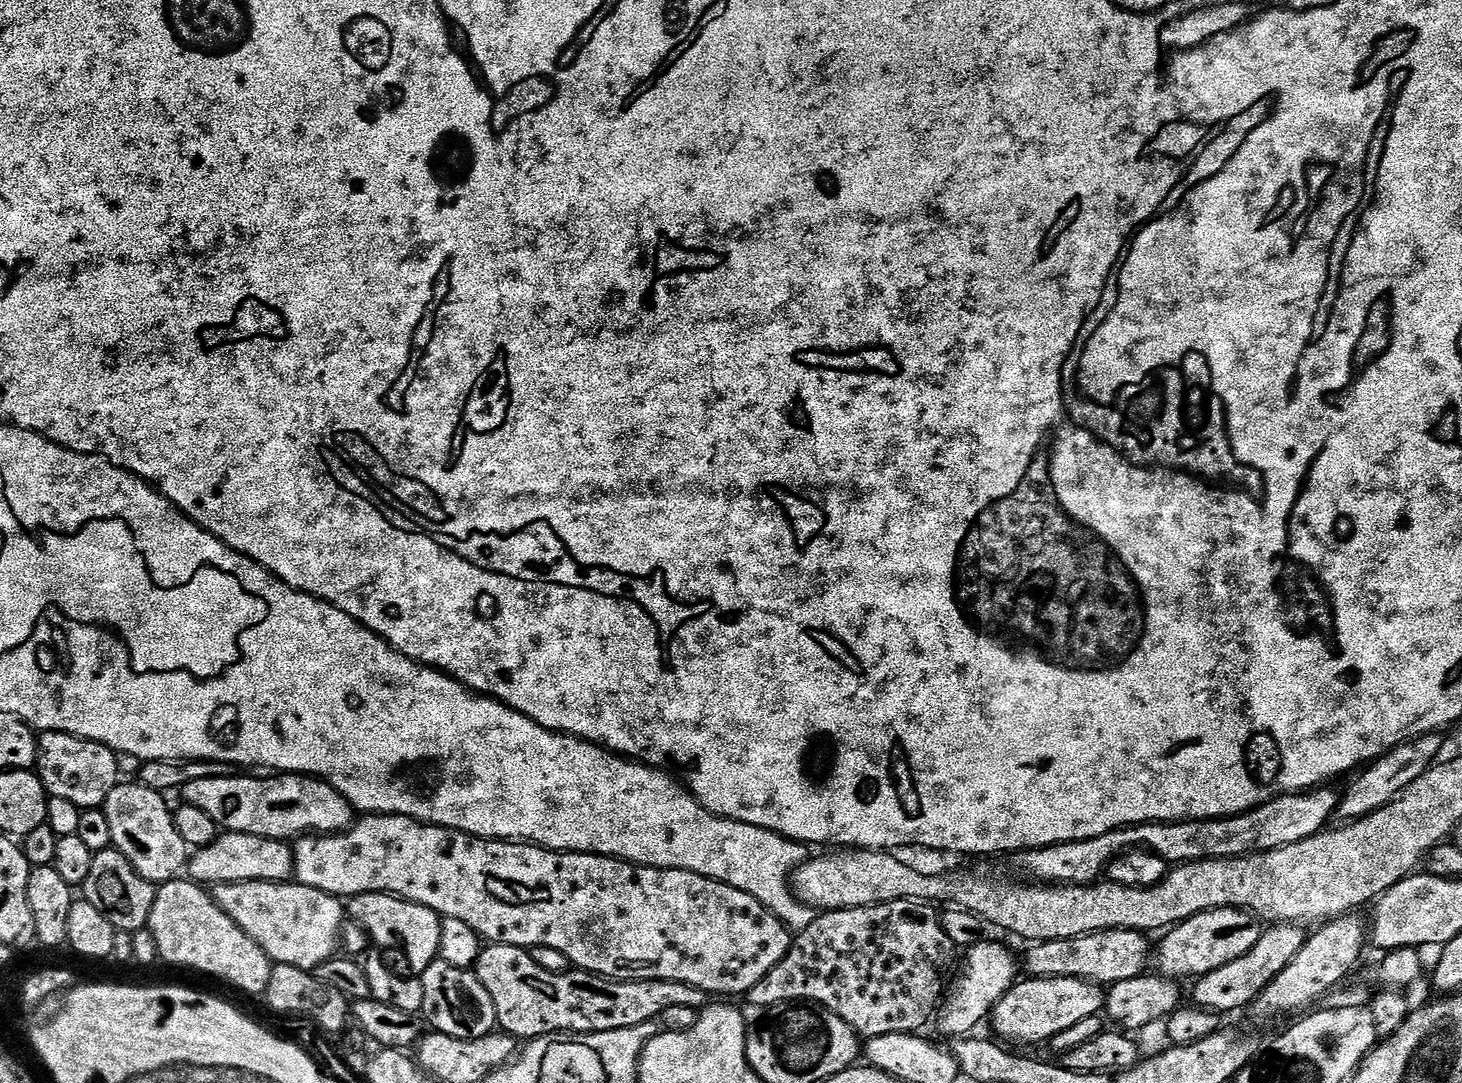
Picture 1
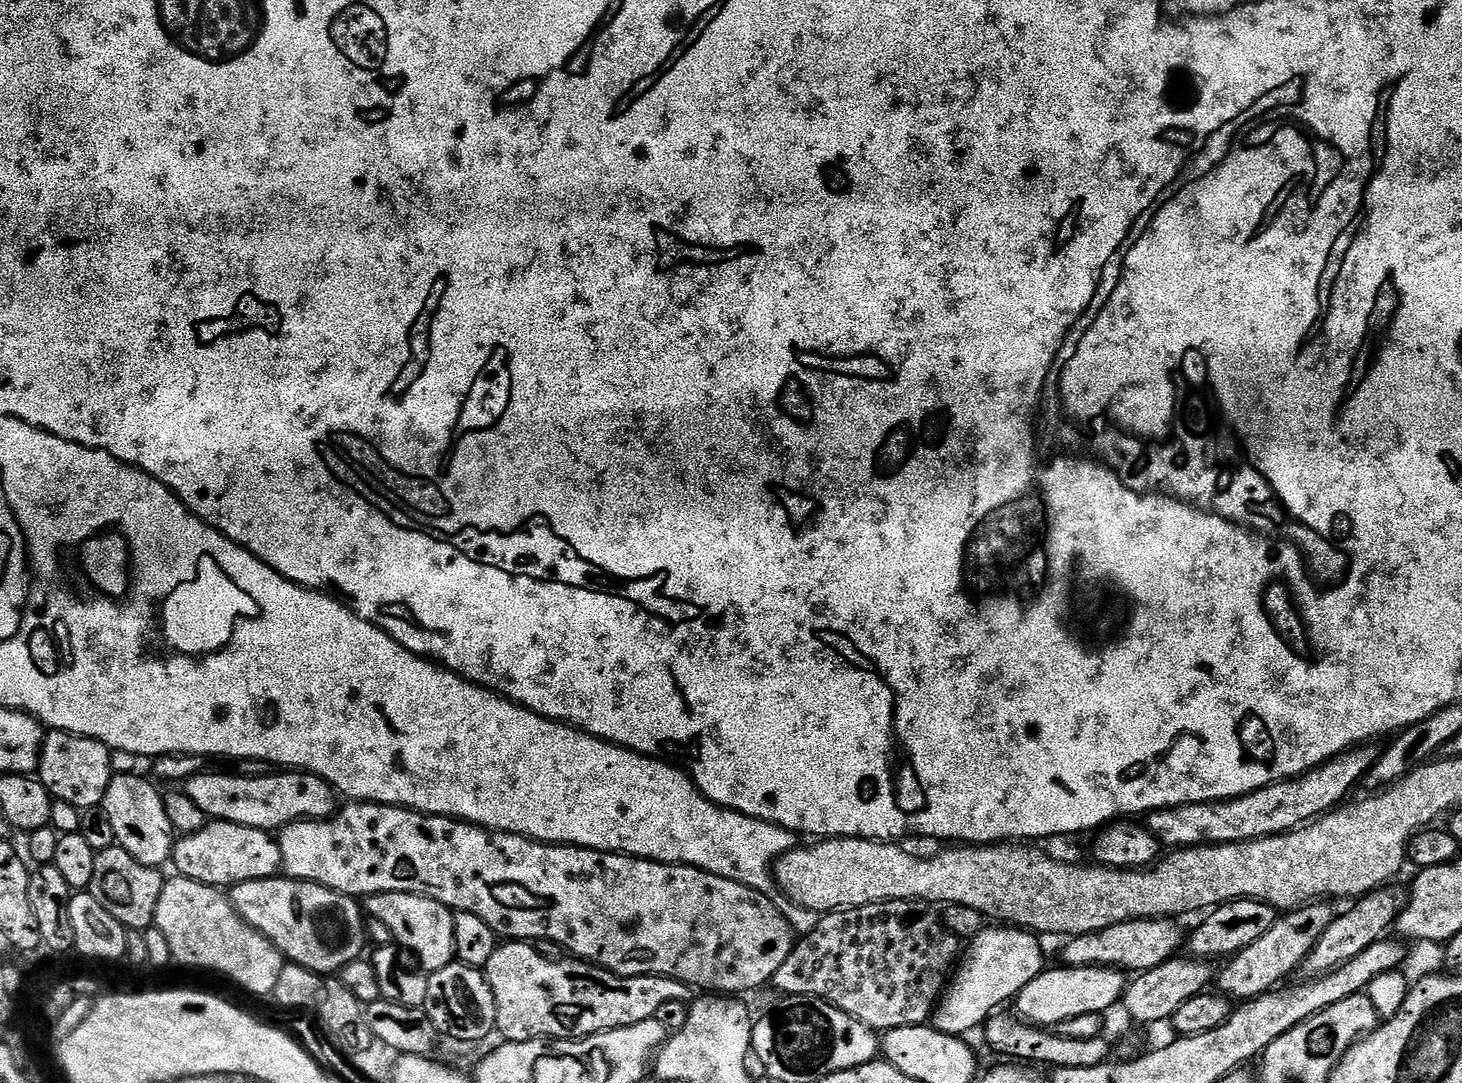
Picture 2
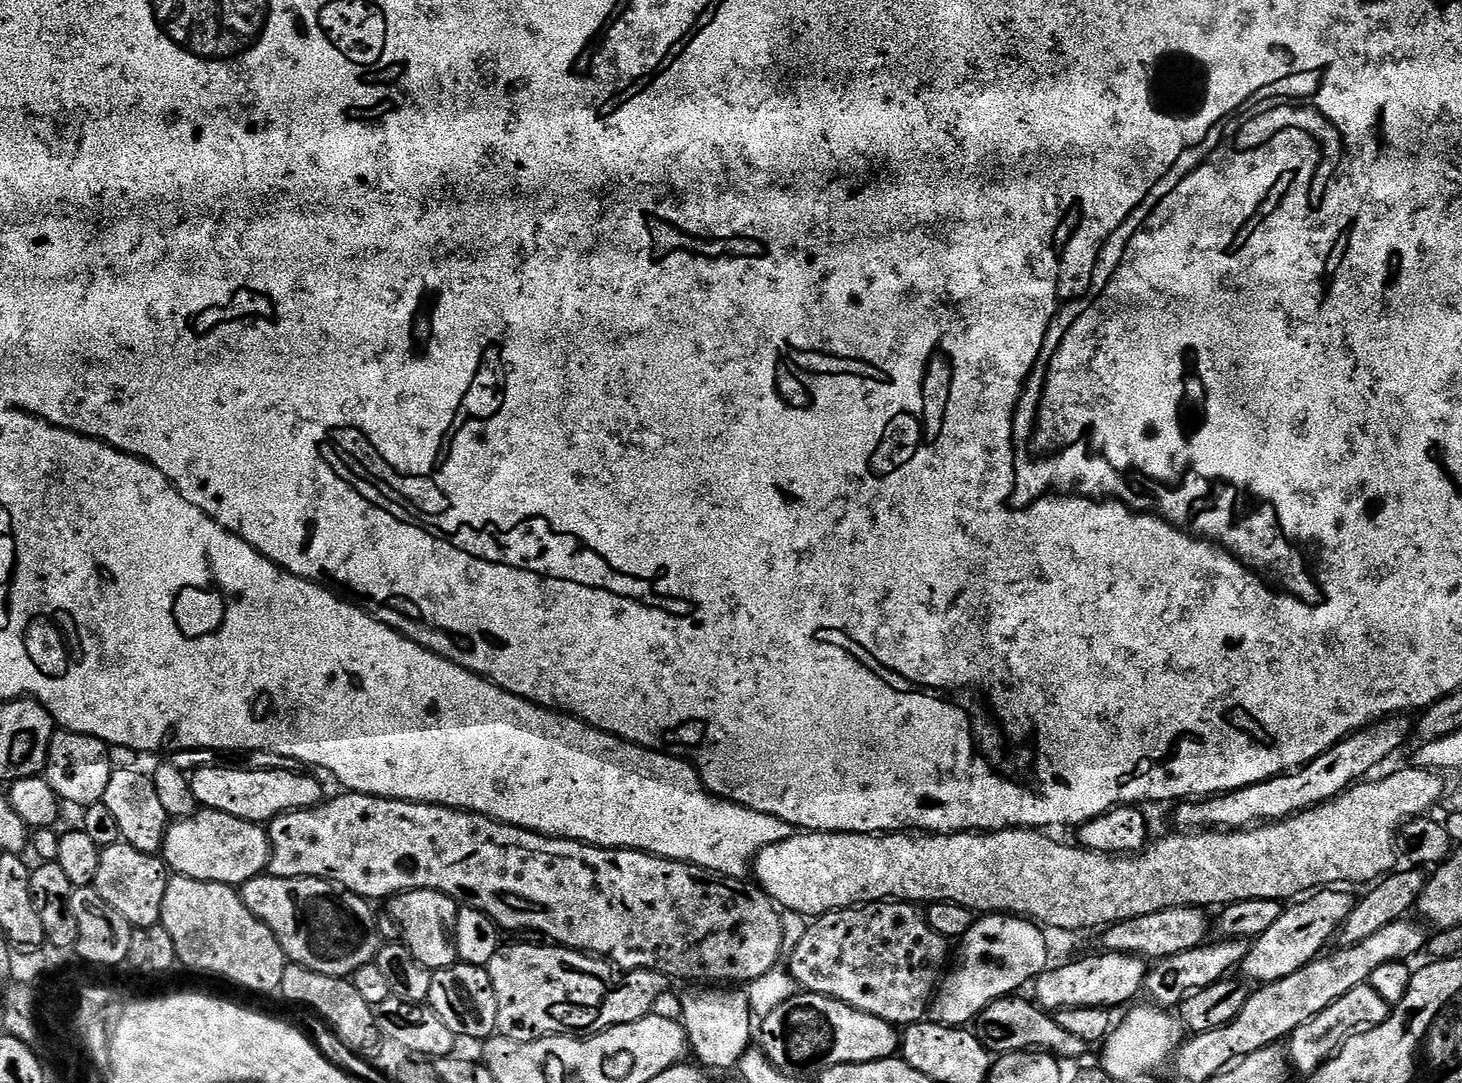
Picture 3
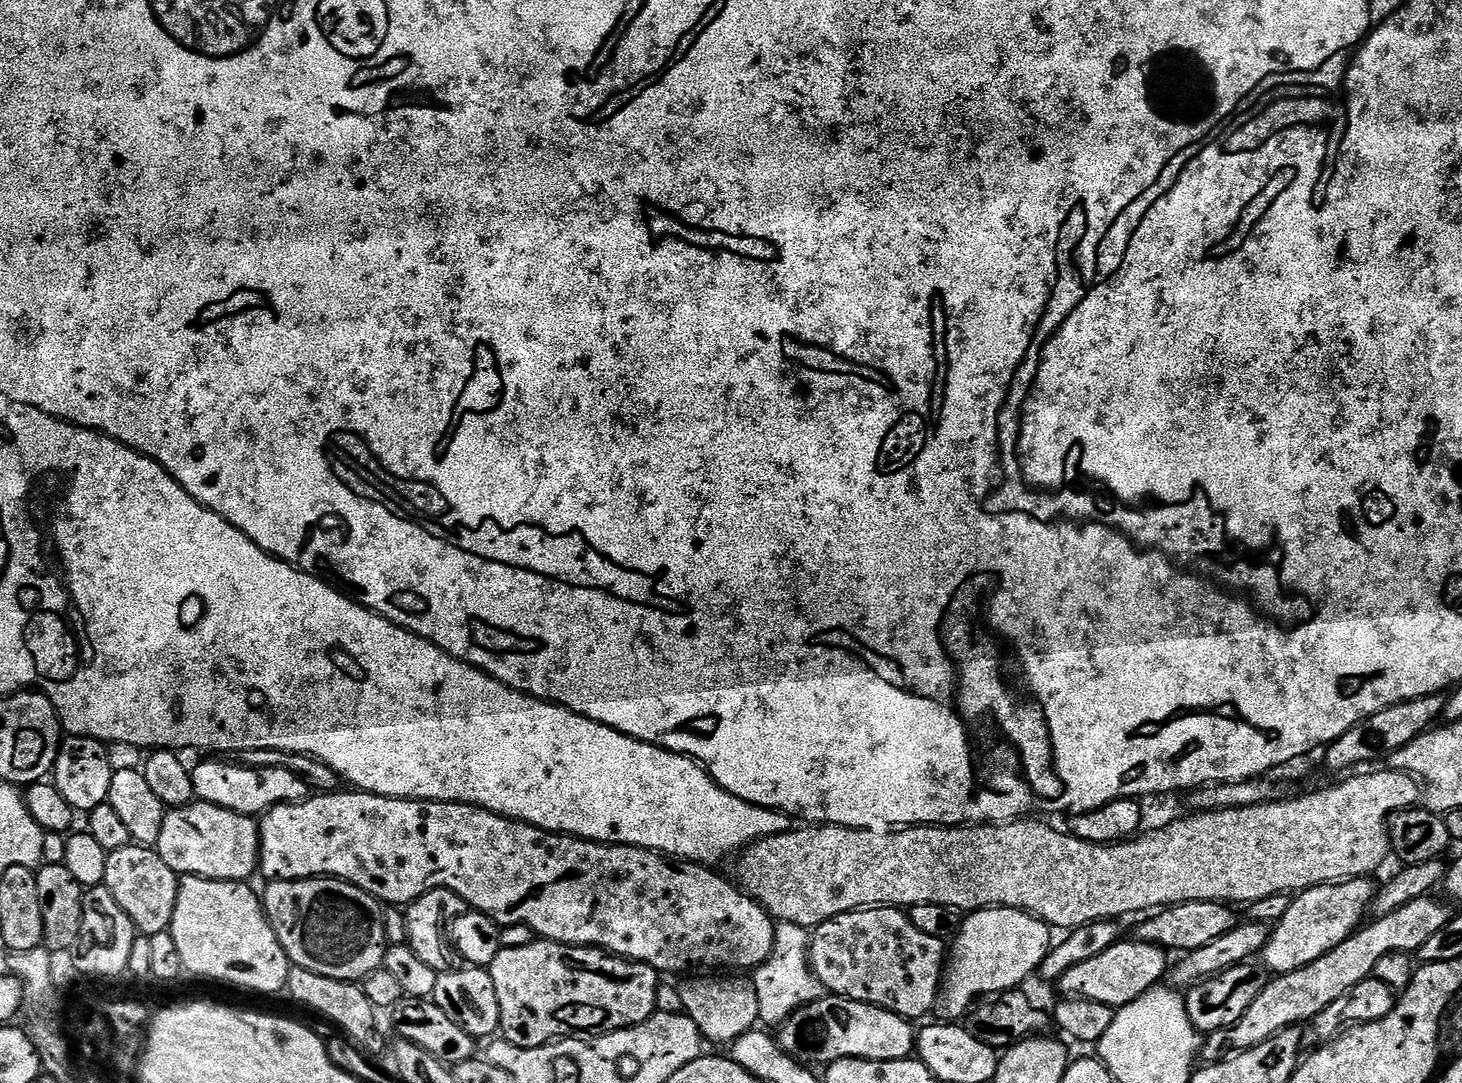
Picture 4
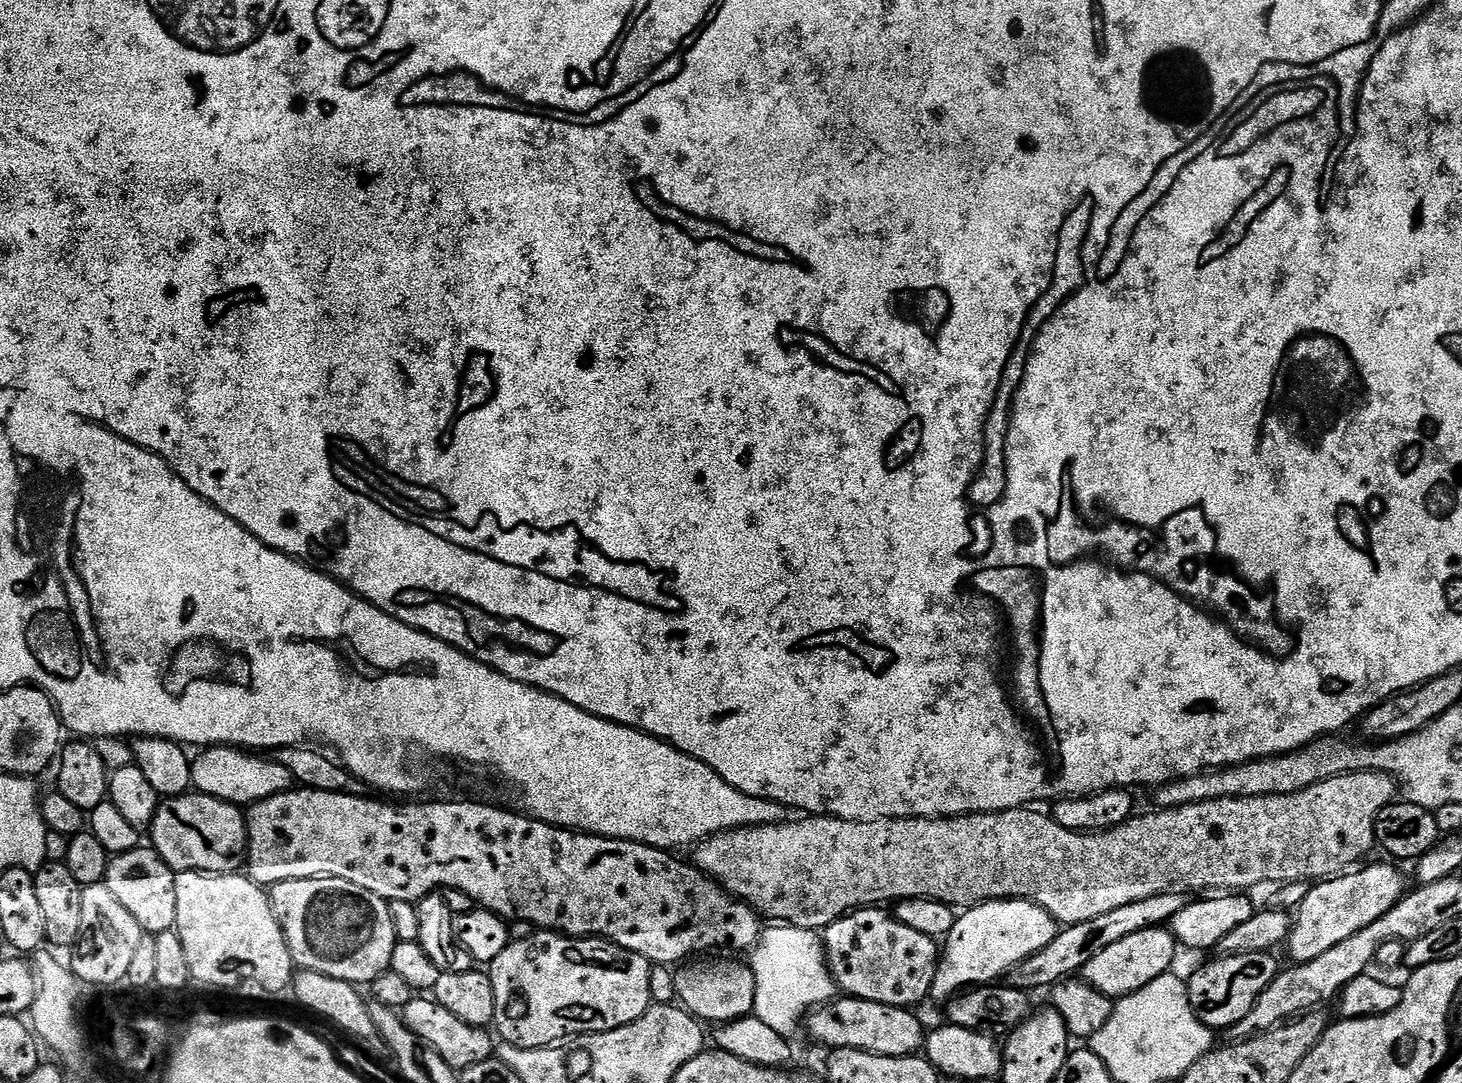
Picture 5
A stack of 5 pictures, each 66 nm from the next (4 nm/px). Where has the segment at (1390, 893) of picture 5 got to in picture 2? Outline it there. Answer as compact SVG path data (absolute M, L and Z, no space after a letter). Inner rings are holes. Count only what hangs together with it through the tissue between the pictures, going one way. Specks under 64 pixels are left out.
M1313 902L1281 915L1274 922L1274 926L1270 926L1270 930L1266 930L1266 934L1258 938L1258 942L1246 946L1246 950L1231 957L1221 972L1219 969L1219 991L1236 1002L1253 1000L1255 996L1263 996L1265 992L1273 991L1281 983L1279 980L1283 976L1290 975L1295 968L1297 971L1303 965L1310 950L1314 950L1318 938L1322 938L1326 926L1330 926L1334 909L1328 904L1331 903Z

